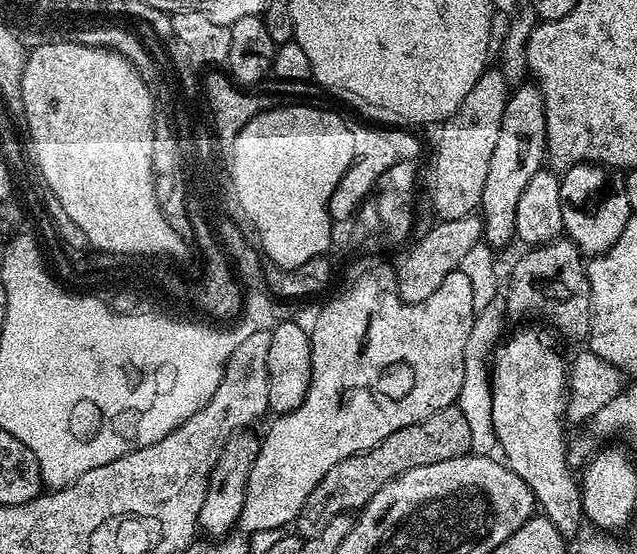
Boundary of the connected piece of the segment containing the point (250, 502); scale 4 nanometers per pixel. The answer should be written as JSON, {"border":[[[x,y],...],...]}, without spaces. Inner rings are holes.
{"border":[[[461,269],[453,270],[451,276],[447,276],[447,280],[443,280],[443,284],[439,284],[439,288],[435,288],[435,292],[431,292],[431,296],[427,296],[427,300],[422,302],[404,302],[398,294],[395,296],[383,296],[381,286],[372,286],[365,290],[350,285],[346,290],[346,294],[338,296],[337,302],[330,304],[329,310],[323,311],[321,317],[314,320],[313,326],[311,325],[309,330],[311,384],[307,388],[304,404],[299,408],[295,408],[295,412],[274,417],[272,419],[274,422],[270,424],[269,431],[263,434],[261,438],[259,456],[251,468],[251,476],[247,484],[245,503],[243,504],[243,512],[239,523],[239,530],[242,530],[245,534],[261,534],[264,530],[277,532],[282,528],[288,527],[285,526],[288,522],[289,525],[296,523],[307,496],[311,496],[311,492],[315,492],[319,480],[323,480],[323,476],[327,476],[327,472],[331,472],[331,468],[335,468],[335,464],[375,448],[380,442],[387,440],[387,436],[391,436],[391,432],[399,432],[399,428],[407,428],[411,424],[419,424],[423,420],[427,420],[435,412],[454,405],[457,401],[460,385],[463,384],[464,352],[466,351],[467,338],[471,333],[473,304],[471,300],[471,279]]]}

